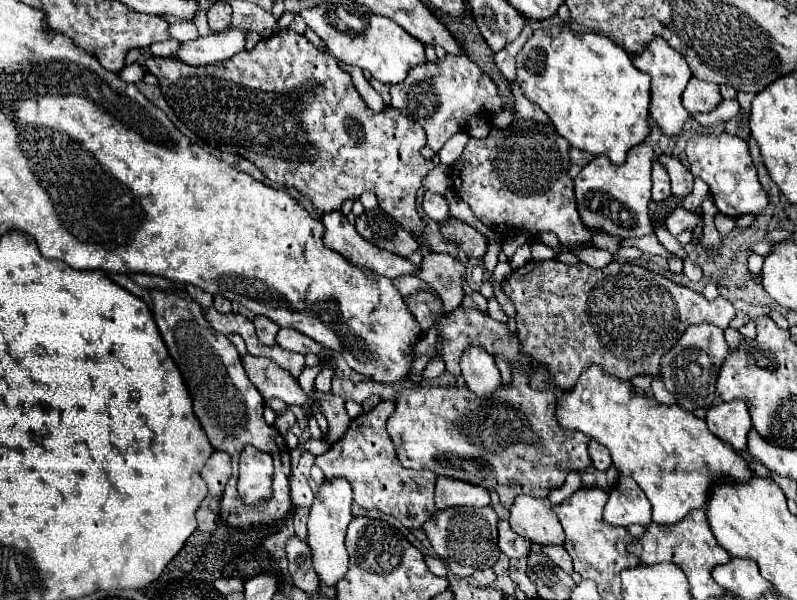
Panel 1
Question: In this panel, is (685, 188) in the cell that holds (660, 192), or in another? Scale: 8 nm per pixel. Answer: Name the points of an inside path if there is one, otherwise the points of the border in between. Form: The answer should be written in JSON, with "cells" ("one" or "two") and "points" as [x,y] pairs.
{"cells":"two","points":[[656,160],[663,167],[665,167],[667,173],[669,173],[669,177],[671,178],[671,191],[673,192],[673,196]]}

